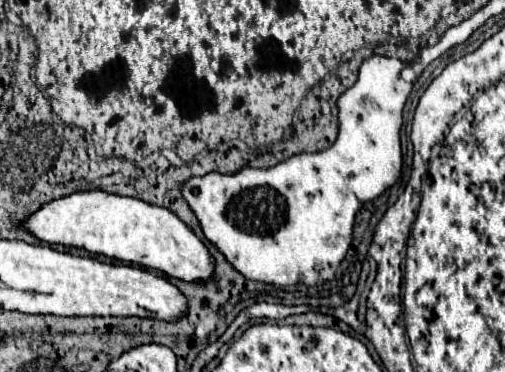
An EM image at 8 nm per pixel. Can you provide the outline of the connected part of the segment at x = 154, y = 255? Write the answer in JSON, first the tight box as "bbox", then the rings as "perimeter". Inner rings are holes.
{"bbox":[22,191,214,283],"perimeter":[[[104,191],[72,193],[38,209],[22,227],[46,243],[80,247],[124,263],[158,269],[188,283],[206,283],[214,277],[214,259],[190,227],[172,211],[134,197],[118,197]]]}

